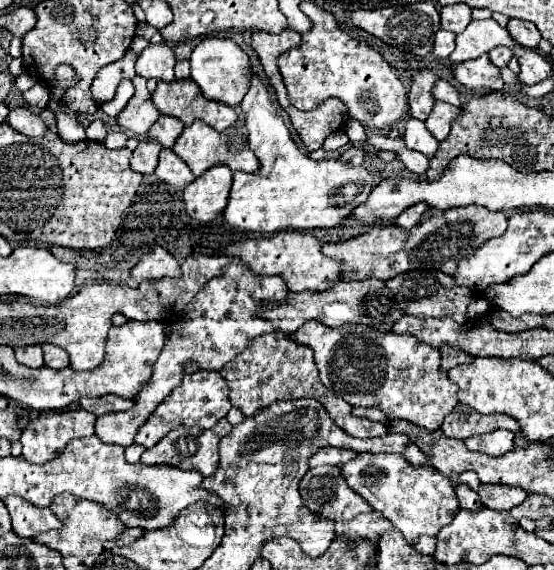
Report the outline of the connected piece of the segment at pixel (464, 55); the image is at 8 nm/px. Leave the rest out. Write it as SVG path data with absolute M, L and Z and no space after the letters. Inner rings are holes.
M493 19L471 21L467 25L467 29L457 35L457 47L455 47L455 51L451 53L449 59L453 63L463 63L463 61L469 61L469 59L477 59L477 57L489 53L497 45L505 45L513 51L521 49L511 39L509 31L505 27L501 27L497 21L493 21Z

